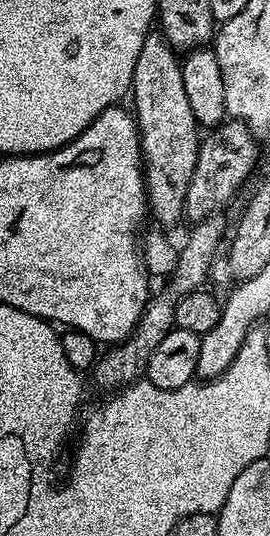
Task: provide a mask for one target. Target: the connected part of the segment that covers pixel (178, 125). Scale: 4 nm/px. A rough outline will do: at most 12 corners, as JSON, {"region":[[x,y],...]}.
{"region":[[163,32],[137,56],[133,114],[163,222],[183,205],[201,134]]}

